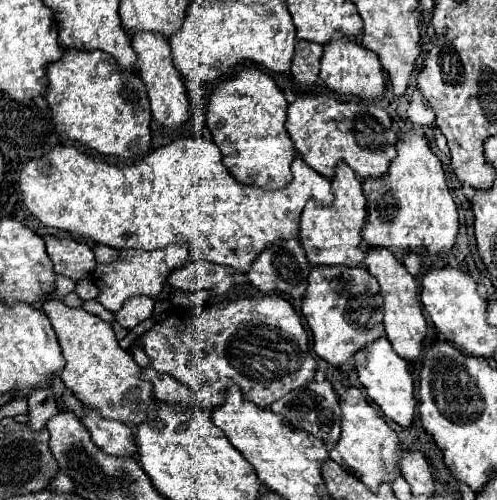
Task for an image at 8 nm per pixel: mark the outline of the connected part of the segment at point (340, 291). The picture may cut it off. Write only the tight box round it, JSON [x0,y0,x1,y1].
[301,265,385,367]

